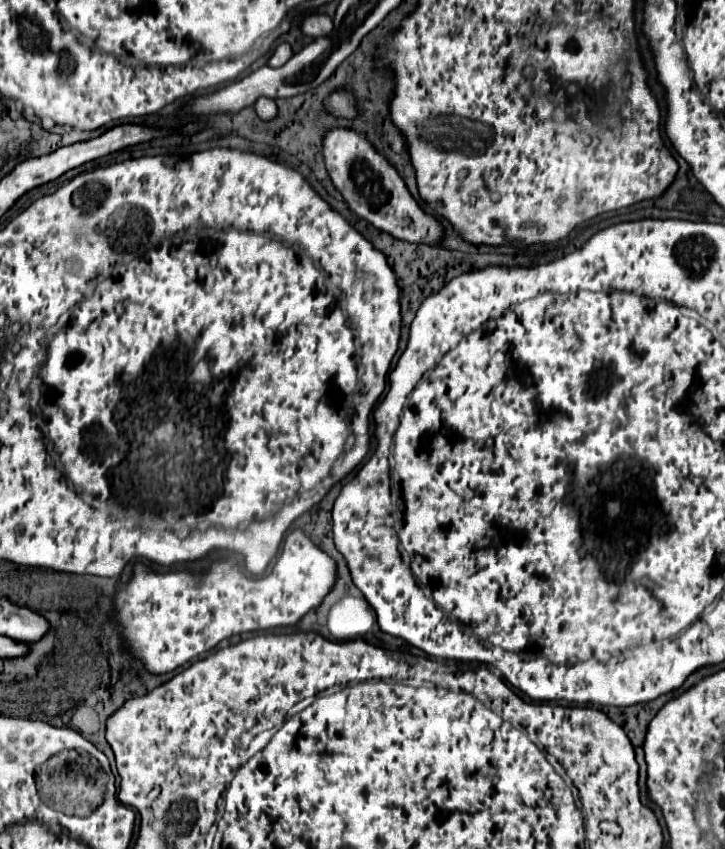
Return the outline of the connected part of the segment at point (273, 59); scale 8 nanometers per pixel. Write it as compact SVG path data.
M280 43L280 45L274 49L274 53L270 55L268 65L270 65L270 67L282 67L290 57L292 57L290 45L288 45L288 43Z

